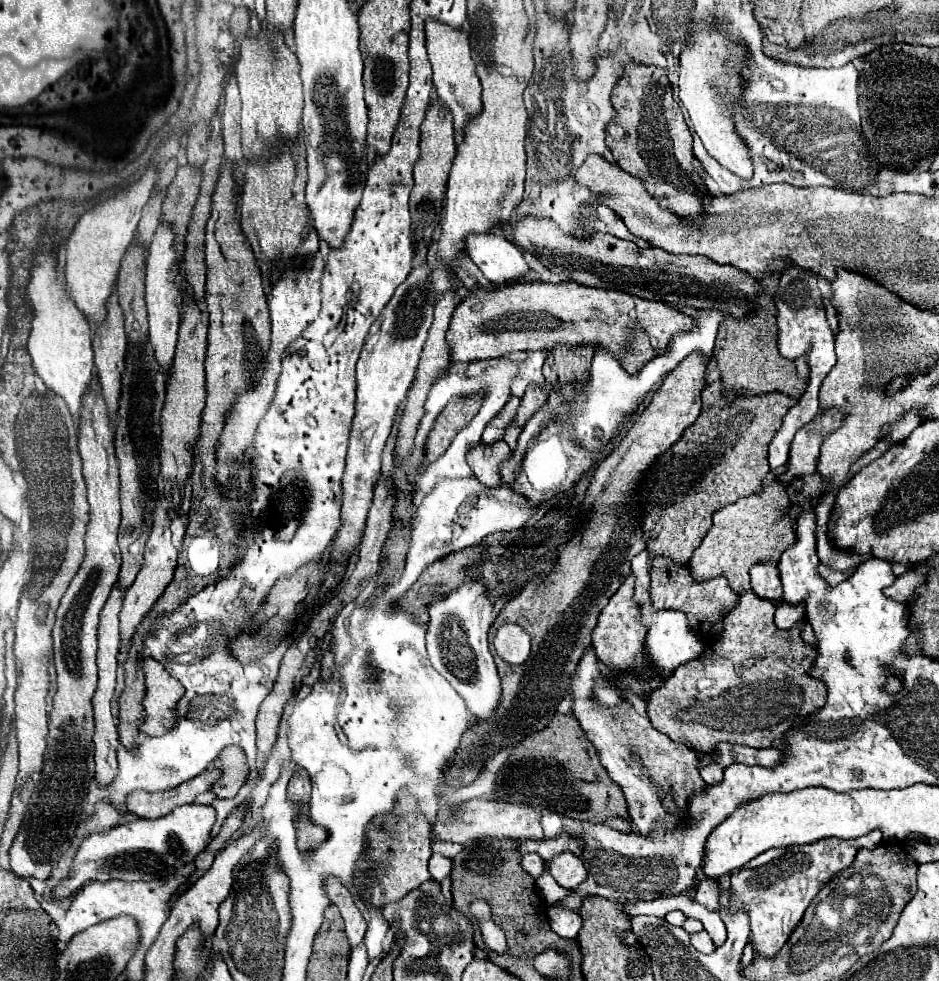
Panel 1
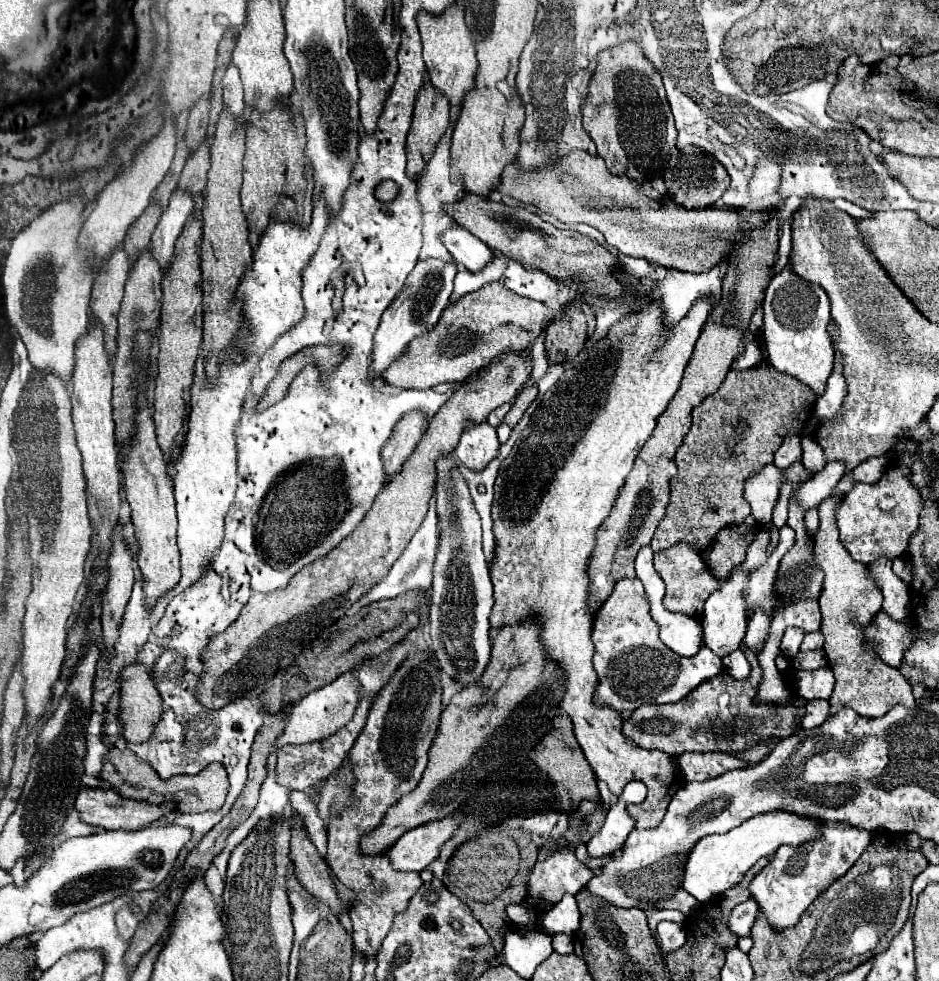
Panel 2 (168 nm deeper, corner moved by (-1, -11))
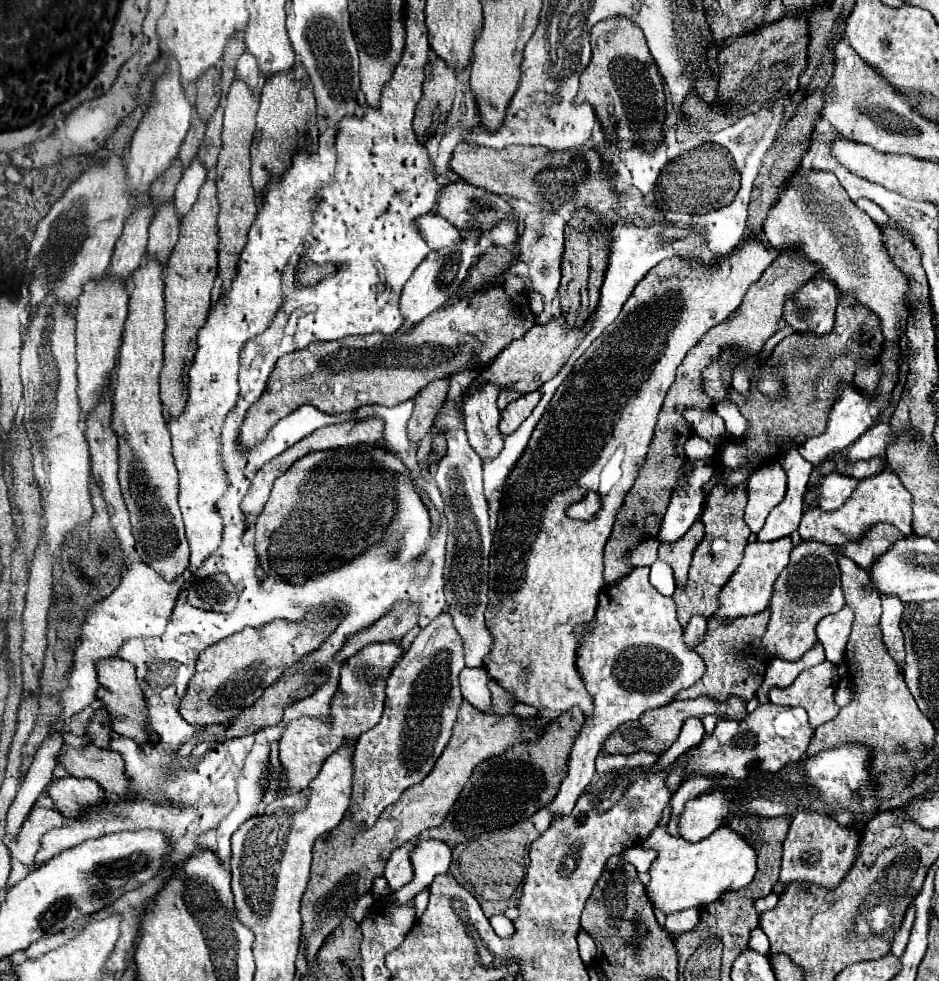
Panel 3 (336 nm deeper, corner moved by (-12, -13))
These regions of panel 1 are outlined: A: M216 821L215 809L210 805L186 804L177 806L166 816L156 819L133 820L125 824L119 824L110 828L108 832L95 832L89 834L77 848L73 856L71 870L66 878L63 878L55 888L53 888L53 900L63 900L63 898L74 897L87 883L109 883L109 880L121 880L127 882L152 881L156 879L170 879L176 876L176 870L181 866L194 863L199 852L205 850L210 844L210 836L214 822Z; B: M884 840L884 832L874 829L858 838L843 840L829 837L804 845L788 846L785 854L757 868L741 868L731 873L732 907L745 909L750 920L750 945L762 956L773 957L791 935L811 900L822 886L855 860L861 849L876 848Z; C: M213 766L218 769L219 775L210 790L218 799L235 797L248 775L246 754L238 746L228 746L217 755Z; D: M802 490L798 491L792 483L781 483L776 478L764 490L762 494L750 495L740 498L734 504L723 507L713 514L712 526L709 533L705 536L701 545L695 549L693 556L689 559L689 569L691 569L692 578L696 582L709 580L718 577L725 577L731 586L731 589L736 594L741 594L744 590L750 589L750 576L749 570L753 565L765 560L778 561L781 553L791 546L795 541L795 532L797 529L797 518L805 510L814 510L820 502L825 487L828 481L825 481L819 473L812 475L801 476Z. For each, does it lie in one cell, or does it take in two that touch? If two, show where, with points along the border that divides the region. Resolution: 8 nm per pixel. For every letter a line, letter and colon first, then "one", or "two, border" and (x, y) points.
A: one
B: one
C: one
D: one

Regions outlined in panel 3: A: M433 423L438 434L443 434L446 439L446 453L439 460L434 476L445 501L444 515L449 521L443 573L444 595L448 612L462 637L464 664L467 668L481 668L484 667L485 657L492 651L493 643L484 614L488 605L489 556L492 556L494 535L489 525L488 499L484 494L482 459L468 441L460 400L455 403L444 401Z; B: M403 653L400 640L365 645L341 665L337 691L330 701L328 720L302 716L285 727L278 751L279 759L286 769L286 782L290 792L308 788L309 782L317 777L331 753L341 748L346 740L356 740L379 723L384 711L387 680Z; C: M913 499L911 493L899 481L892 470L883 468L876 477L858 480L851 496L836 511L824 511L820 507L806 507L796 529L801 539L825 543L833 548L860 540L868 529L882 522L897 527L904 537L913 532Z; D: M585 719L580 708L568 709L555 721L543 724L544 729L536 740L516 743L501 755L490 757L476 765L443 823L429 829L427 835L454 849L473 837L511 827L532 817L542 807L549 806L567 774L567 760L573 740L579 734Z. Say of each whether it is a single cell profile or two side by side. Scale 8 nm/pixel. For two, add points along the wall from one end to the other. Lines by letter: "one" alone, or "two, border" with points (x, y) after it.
A: one
B: one
C: one
D: one

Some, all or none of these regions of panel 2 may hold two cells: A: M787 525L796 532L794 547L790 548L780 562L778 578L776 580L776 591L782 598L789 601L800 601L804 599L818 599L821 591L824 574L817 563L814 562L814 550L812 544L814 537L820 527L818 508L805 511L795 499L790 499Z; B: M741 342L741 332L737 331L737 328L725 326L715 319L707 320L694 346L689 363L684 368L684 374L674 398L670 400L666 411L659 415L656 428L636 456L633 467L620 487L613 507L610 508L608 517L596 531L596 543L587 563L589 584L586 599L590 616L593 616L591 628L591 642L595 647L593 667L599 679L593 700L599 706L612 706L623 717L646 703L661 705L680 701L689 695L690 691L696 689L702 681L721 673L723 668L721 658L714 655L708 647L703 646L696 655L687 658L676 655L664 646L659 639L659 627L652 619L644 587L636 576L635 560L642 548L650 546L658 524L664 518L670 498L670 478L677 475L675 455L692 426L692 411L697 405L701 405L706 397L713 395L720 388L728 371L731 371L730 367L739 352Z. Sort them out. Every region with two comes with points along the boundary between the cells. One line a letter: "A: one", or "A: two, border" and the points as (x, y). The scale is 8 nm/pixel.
A: two, border (805, 511), (803, 522), (811, 544)
B: two, border (636, 578), (621, 578), (594, 612), (594, 616)

